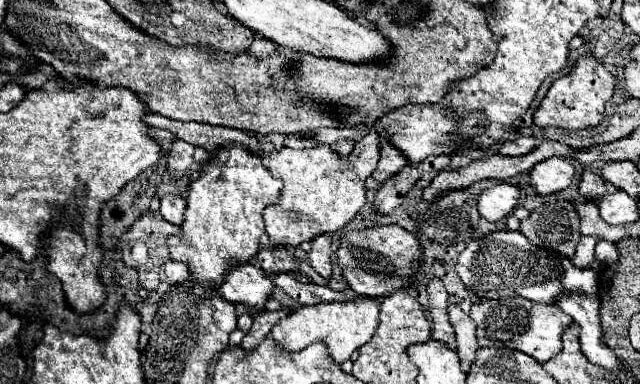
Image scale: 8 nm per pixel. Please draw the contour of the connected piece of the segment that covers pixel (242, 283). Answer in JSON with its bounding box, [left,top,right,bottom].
[218,263,274,315]

